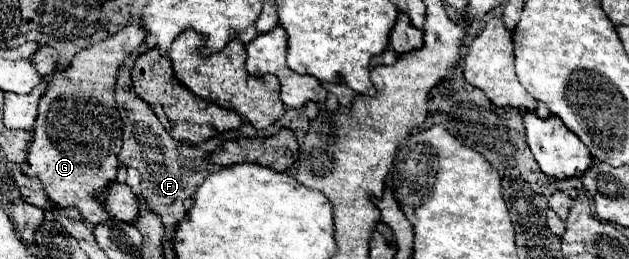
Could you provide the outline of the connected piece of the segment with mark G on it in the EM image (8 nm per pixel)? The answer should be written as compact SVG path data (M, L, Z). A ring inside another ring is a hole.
M132 18L118 34L76 54L70 66L58 72L48 84L38 104L36 134L28 162L34 174L44 182L52 202L58 206L76 206L90 224L108 220L108 214L94 194L116 180L118 152L122 148L122 122L118 110L114 110L116 74L126 56L134 54L144 40L146 36L144 28L140 28L140 18Z

